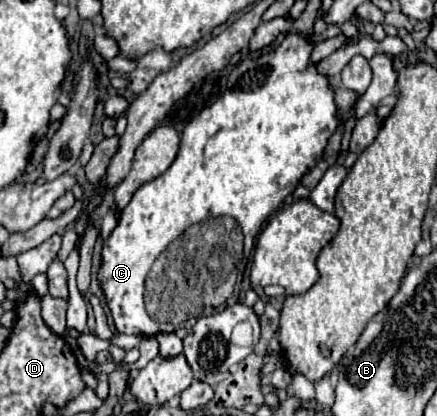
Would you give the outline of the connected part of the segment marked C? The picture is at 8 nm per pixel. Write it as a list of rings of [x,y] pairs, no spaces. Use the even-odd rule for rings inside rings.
[[[288,35],[276,49],[236,65],[228,77],[224,95],[185,126],[174,163],[160,177],[144,183],[122,209],[116,229],[104,243],[98,269],[98,281],[118,333],[138,337],[156,337],[160,333],[160,325],[144,309],[144,279],[154,259],[174,237],[182,235],[182,229],[188,229],[194,221],[202,221],[202,217],[234,217],[242,225],[242,239],[254,243],[264,221],[296,189],[302,175],[310,171],[310,165],[320,159],[328,137],[338,127],[338,109],[328,79],[308,61],[312,47],[308,37]]]

